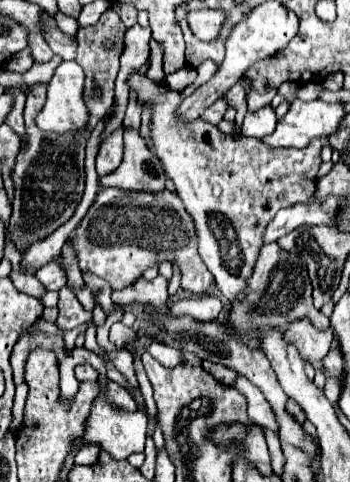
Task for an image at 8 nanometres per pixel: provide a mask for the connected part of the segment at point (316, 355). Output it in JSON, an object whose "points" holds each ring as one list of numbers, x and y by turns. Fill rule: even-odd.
{"points":[[298,319,288,323,284,333,286,333,286,341,298,347,300,357,314,365,320,365,322,357,330,351,330,343,334,339,332,329,320,331,308,319]]}

